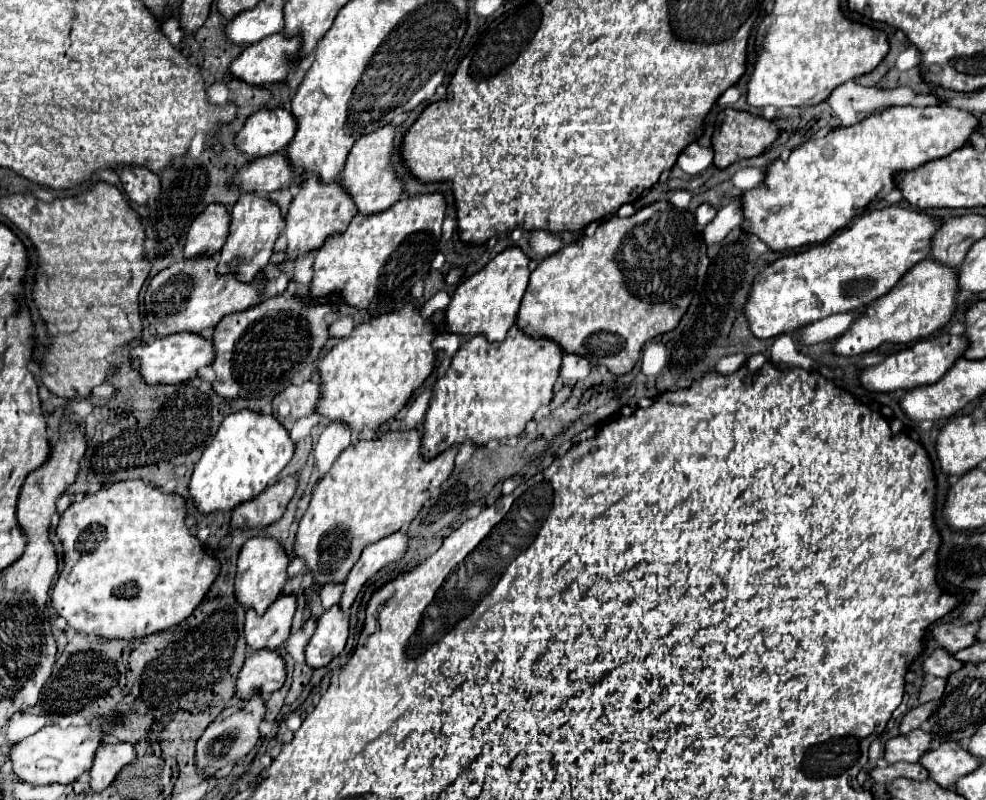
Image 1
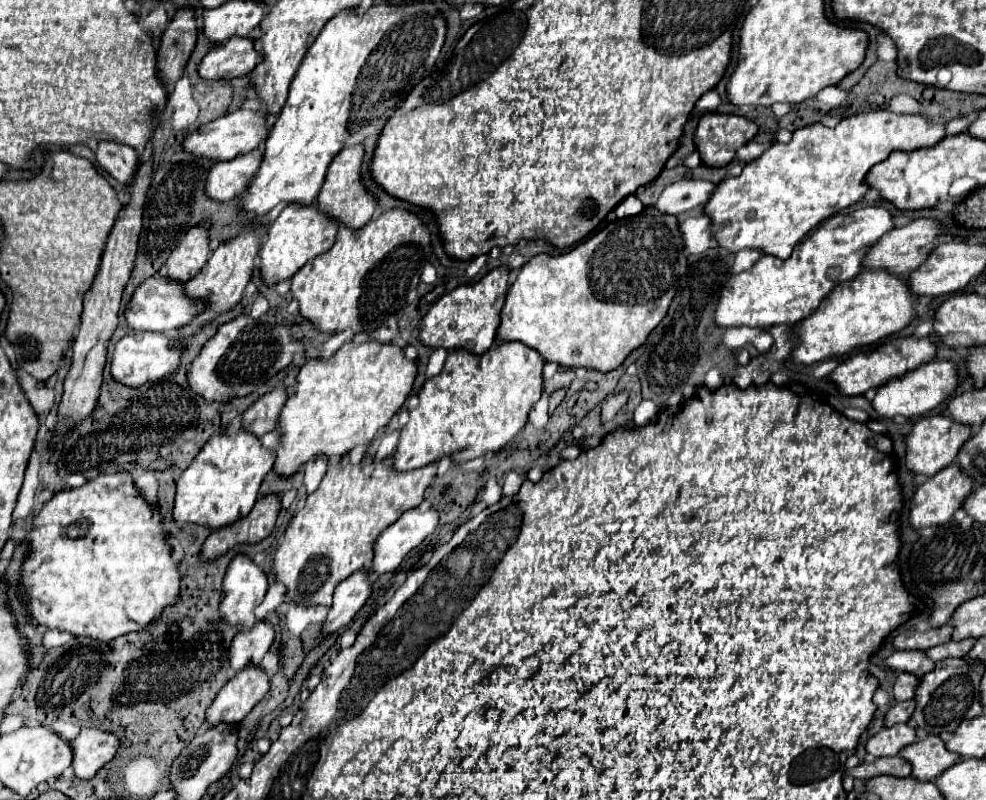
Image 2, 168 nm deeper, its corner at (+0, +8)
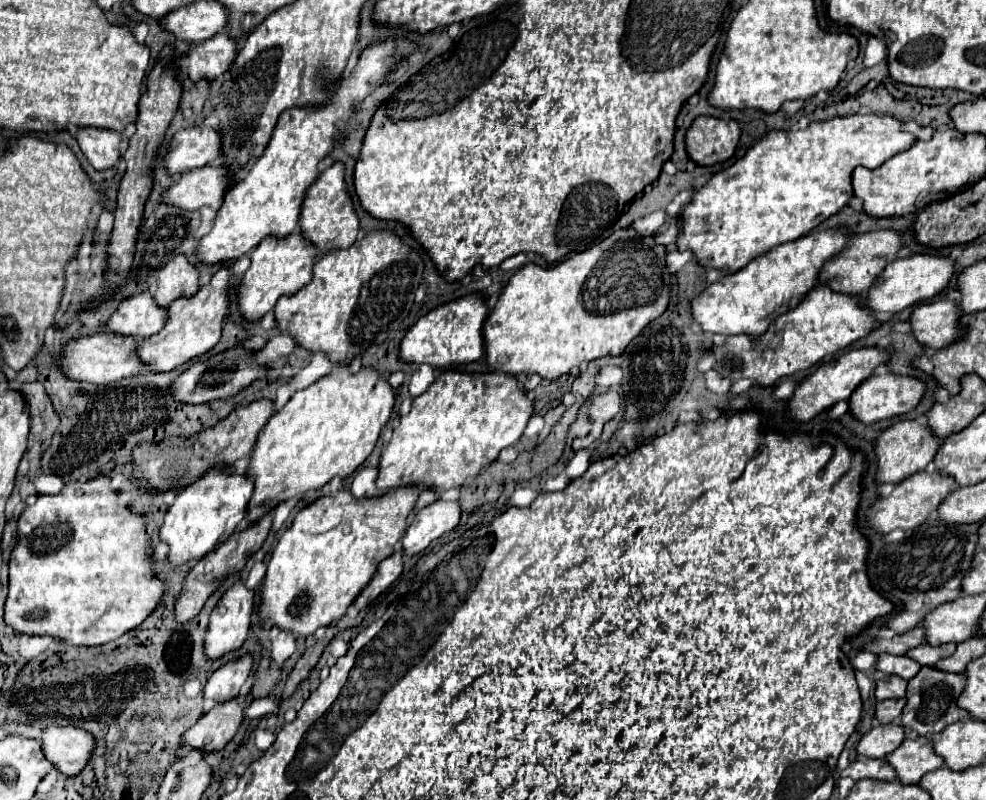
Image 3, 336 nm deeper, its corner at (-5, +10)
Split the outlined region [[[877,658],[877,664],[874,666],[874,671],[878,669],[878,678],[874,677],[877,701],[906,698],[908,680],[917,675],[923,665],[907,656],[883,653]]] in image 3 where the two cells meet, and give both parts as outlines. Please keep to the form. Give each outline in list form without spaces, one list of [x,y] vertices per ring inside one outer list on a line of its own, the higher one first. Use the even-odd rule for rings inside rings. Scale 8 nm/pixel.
[[[880,654],[877,656],[877,664],[874,666],[874,671],[878,669],[880,675],[899,675],[902,679],[912,679],[917,675],[923,665],[915,662],[915,659],[907,656],[898,656],[892,654]]]
[[[876,675],[875,681],[875,697],[877,701],[885,701],[885,699],[906,698],[906,689],[908,680],[899,678],[899,675]]]

